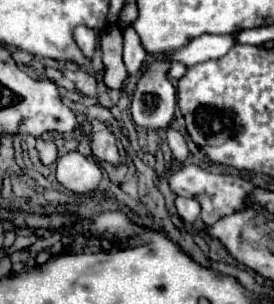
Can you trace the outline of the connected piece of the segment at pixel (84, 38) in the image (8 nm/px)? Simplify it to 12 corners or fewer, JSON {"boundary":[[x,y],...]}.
{"boundary":[[85,25],[73,31],[73,39],[85,59],[95,57],[99,33]]}

